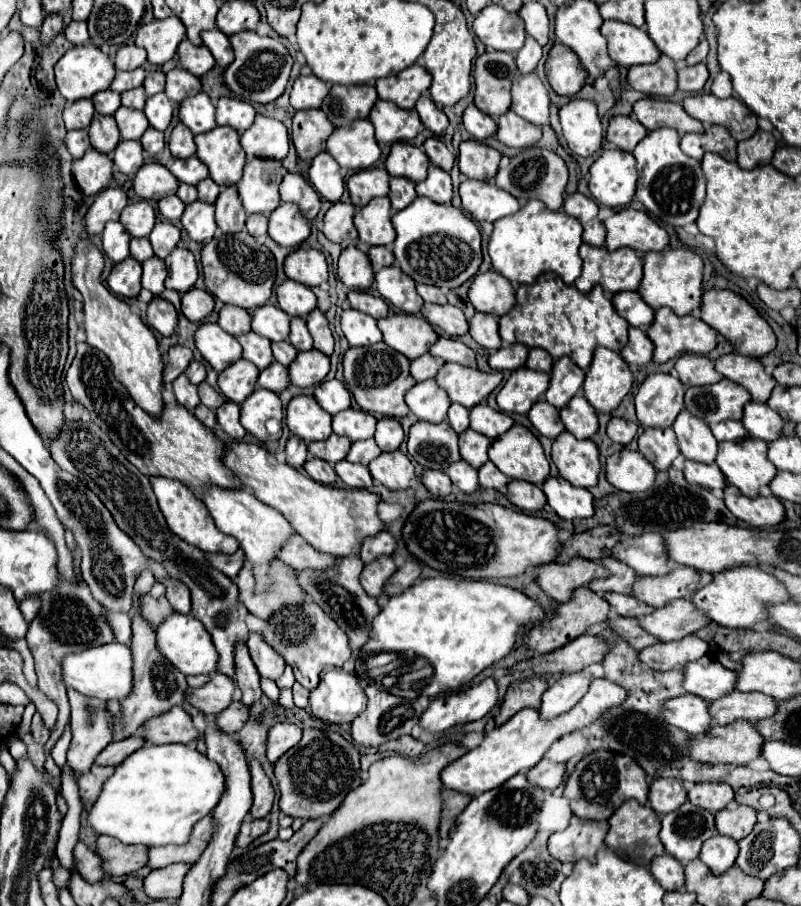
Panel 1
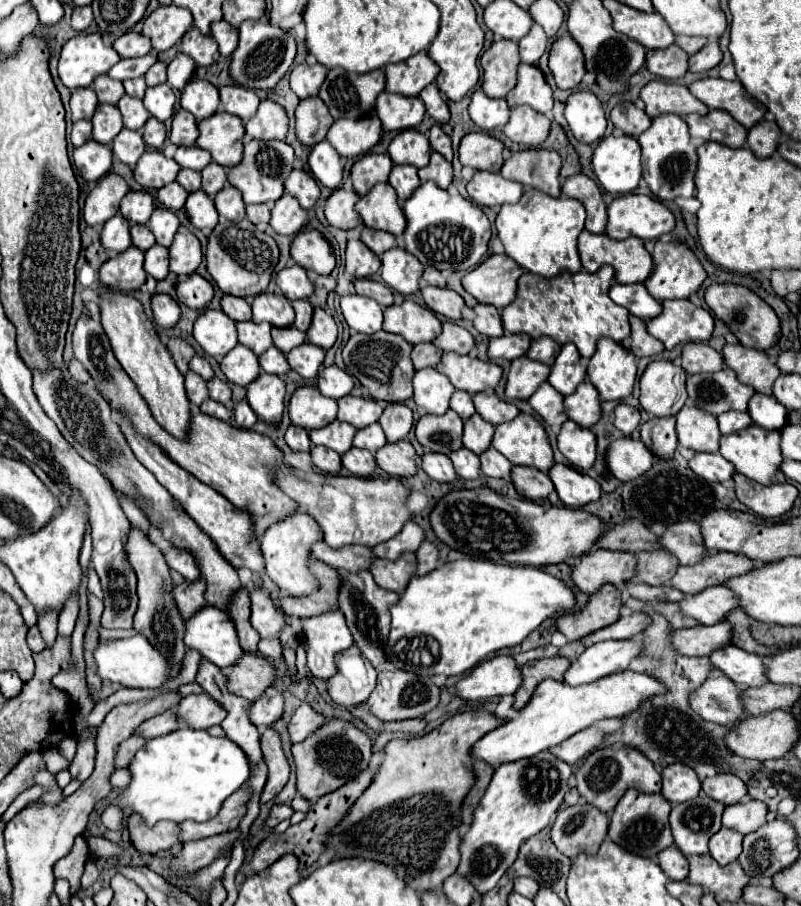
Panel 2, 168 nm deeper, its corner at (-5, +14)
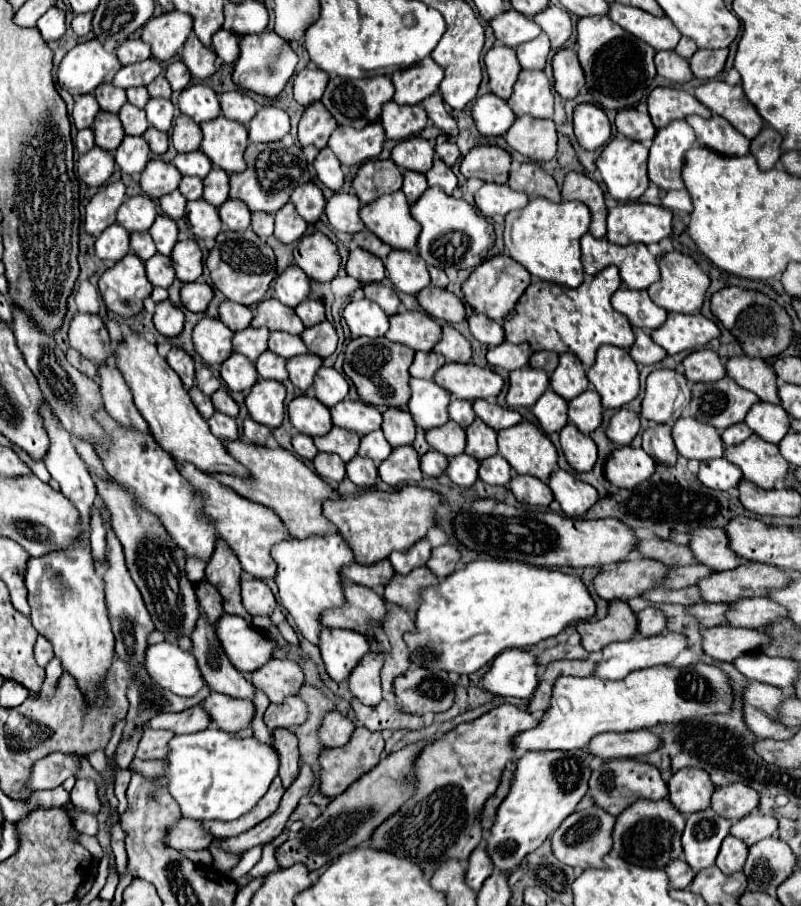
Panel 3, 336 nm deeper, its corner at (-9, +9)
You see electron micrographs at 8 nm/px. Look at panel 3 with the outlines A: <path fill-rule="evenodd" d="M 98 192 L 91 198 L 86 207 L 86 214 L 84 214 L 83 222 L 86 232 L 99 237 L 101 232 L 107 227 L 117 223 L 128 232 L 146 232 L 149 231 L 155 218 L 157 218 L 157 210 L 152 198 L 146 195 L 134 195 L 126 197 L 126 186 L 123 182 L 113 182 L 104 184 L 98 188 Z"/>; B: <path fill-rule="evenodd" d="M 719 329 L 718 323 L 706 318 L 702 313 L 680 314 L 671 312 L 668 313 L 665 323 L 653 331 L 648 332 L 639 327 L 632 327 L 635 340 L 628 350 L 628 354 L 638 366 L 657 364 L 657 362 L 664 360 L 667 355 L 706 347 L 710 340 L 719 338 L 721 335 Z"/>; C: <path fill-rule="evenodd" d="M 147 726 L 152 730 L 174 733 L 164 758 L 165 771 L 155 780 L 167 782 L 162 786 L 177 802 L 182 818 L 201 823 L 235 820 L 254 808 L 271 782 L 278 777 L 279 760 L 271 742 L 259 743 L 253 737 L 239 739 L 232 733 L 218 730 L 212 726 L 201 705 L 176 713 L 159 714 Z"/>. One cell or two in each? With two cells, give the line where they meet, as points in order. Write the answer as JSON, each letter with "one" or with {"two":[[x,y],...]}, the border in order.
{"A":{"two":[[126,197],[116,210],[116,222]]},"B":{"two":[[649,332],[650,336],[668,354]]},"C":{"two":[[211,726],[192,733],[174,735]]}}

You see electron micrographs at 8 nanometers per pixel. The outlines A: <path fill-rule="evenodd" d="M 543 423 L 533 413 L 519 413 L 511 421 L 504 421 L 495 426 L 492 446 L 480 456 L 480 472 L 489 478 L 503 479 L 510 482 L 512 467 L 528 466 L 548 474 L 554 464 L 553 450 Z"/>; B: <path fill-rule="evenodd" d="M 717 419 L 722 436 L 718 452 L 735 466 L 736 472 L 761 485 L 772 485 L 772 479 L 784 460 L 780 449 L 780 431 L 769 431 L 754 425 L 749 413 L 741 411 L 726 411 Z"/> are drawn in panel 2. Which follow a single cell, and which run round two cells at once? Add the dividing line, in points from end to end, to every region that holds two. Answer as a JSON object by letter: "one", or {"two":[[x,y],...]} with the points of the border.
{"A":{"two":[[492,445],[503,455],[514,465]]},"B":{"two":[[752,424],[729,434],[721,435]]}}

